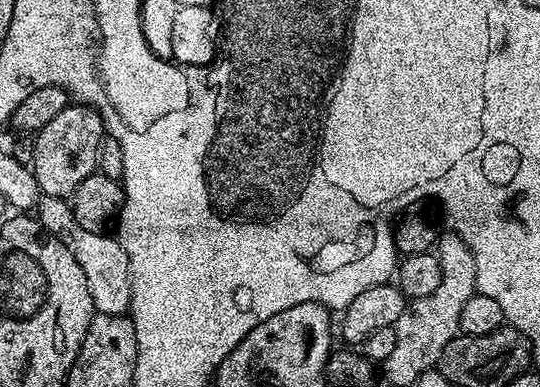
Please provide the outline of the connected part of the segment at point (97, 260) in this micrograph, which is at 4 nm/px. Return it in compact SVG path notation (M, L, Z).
M43 196L36 206L36 219L46 228L47 233L60 239L60 243L72 251L72 259L80 263L80 271L84 271L84 279L88 279L88 295L92 295L95 314L125 314L129 310L132 295L130 264L117 236L80 227L80 223L76 223L74 206L65 197Z

